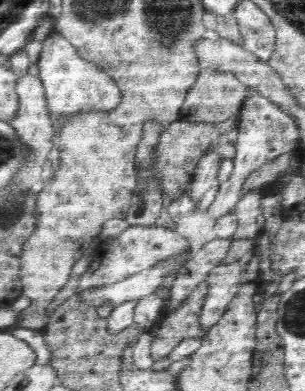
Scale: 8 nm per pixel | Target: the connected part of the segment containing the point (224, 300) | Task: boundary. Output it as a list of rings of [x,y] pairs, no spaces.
[[[239,262],[220,264],[208,274],[208,292],[200,313],[200,329],[210,331],[222,318],[241,286],[243,270]]]

